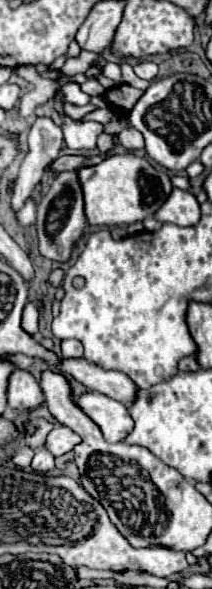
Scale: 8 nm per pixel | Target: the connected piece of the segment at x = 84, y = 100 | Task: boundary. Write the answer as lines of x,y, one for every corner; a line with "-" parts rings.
67,83
67,85
63,85
59,91
61,91
61,93
65,95
65,99
67,99
69,103
73,103
73,105
87,105
87,103
89,103
89,95
85,95
85,93
79,89
77,83

